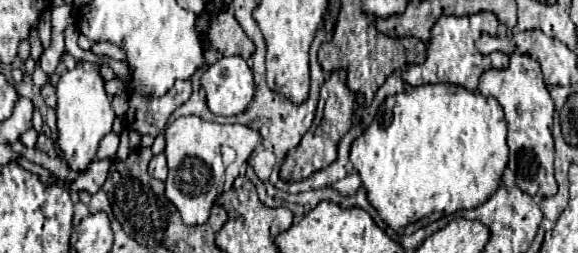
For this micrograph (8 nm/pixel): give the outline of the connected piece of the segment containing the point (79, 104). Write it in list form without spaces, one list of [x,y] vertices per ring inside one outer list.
[[[79,62],[73,70],[67,70],[65,74],[61,74],[59,84],[57,84],[57,108],[55,108],[55,112],[57,112],[57,132],[59,132],[59,138],[57,138],[59,156],[61,156],[61,160],[67,162],[67,166],[73,172],[85,172],[87,166],[95,160],[101,138],[111,132],[113,120],[115,120],[115,112],[111,108],[111,98],[107,96],[105,88],[103,88],[103,78],[99,74],[97,64]]]

